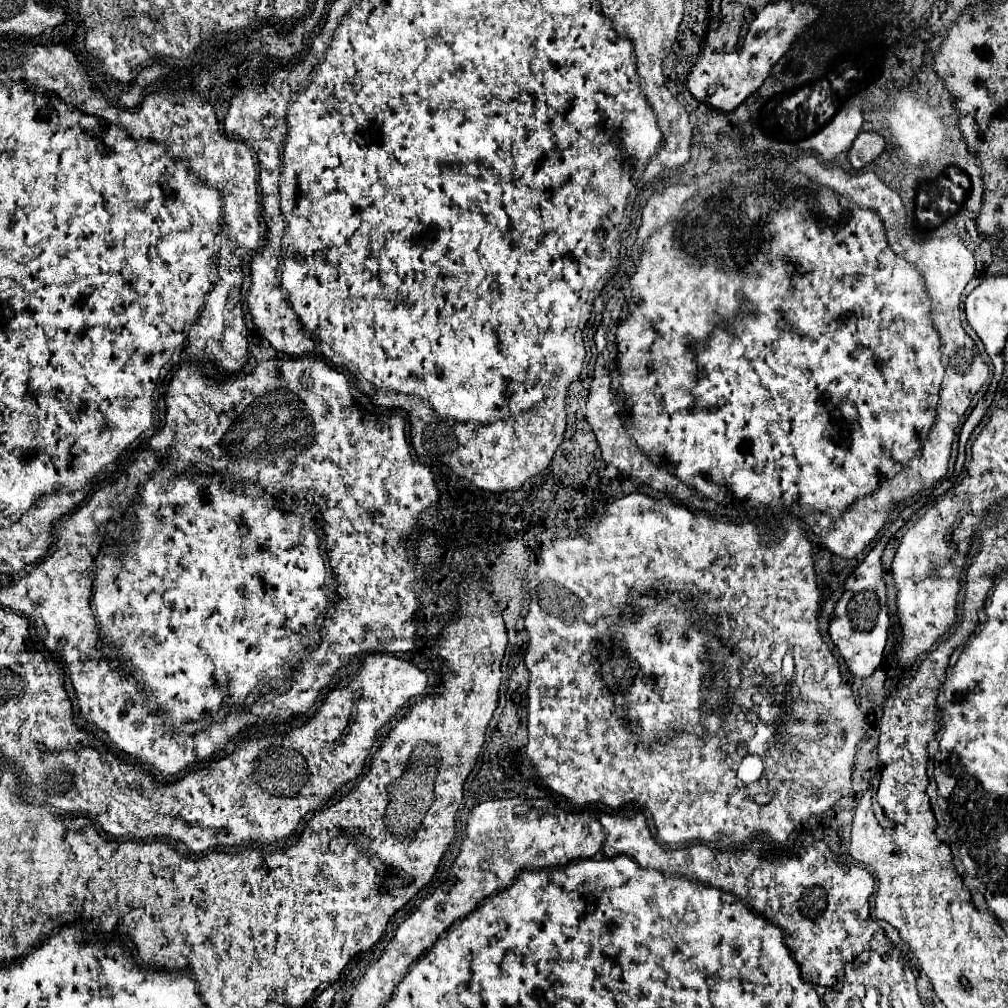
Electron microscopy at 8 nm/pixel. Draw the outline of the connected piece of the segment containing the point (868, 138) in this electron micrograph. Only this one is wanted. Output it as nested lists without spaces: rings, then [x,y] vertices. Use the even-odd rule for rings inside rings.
[[[862,131],[856,137],[856,141],[852,143],[852,147],[848,151],[848,159],[854,169],[862,169],[864,165],[872,163],[884,151],[884,147],[886,147],[886,143],[884,143],[882,135],[874,133],[874,131]]]

